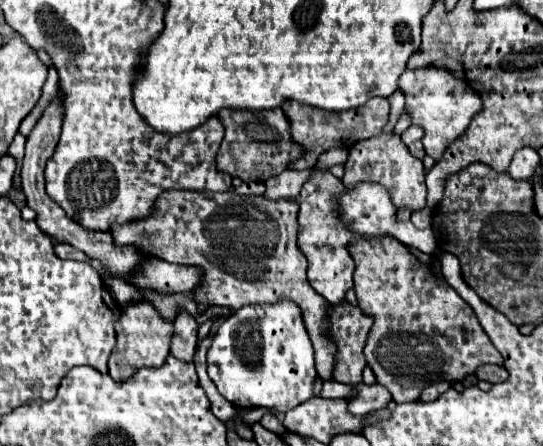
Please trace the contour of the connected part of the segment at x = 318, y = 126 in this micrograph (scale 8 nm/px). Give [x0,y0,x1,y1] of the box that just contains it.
[283,98,389,170]

